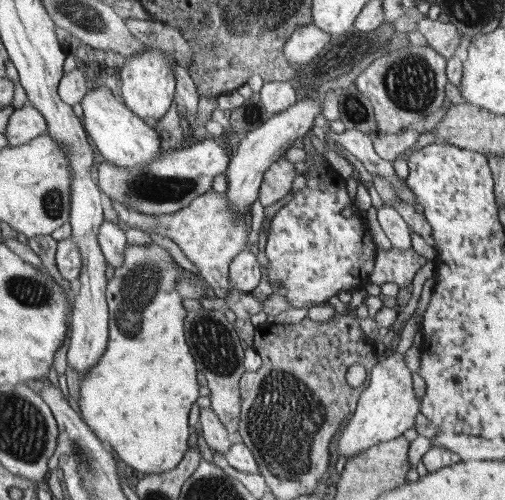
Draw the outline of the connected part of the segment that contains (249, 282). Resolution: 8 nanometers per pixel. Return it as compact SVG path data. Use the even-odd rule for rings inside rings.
M248 248L239 253L229 267L229 278L243 293L250 293L260 284L260 263Z

